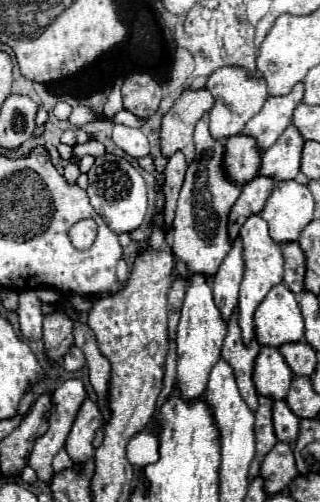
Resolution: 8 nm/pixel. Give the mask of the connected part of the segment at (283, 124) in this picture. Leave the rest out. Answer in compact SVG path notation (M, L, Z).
M298 83L288 95L282 97L268 97L264 107L258 115L254 115L242 133L252 133L256 141L260 141L260 149L270 149L276 139L282 135L282 131L290 125L292 111L304 97L304 85Z

